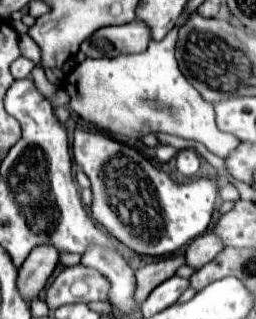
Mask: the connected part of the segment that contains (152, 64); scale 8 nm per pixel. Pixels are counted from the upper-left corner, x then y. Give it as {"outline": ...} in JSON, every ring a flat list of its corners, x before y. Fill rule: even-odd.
{"outline":[[178,26,168,32,164,40,152,40,146,52,118,58,86,58,74,70,74,90,68,106,80,118,100,126,102,130,110,130,128,138,166,132,186,140,202,142,212,154,226,160,230,152,238,148,240,140,218,130,214,106,202,100,200,92,180,72,174,56,176,42]]}

